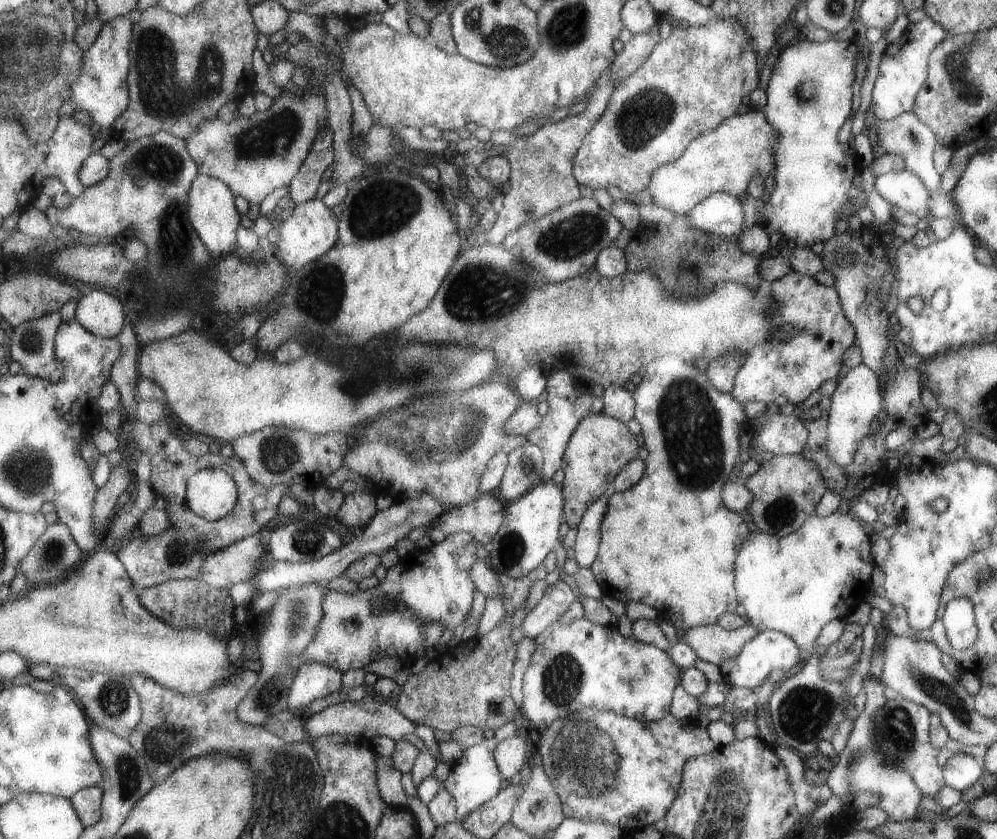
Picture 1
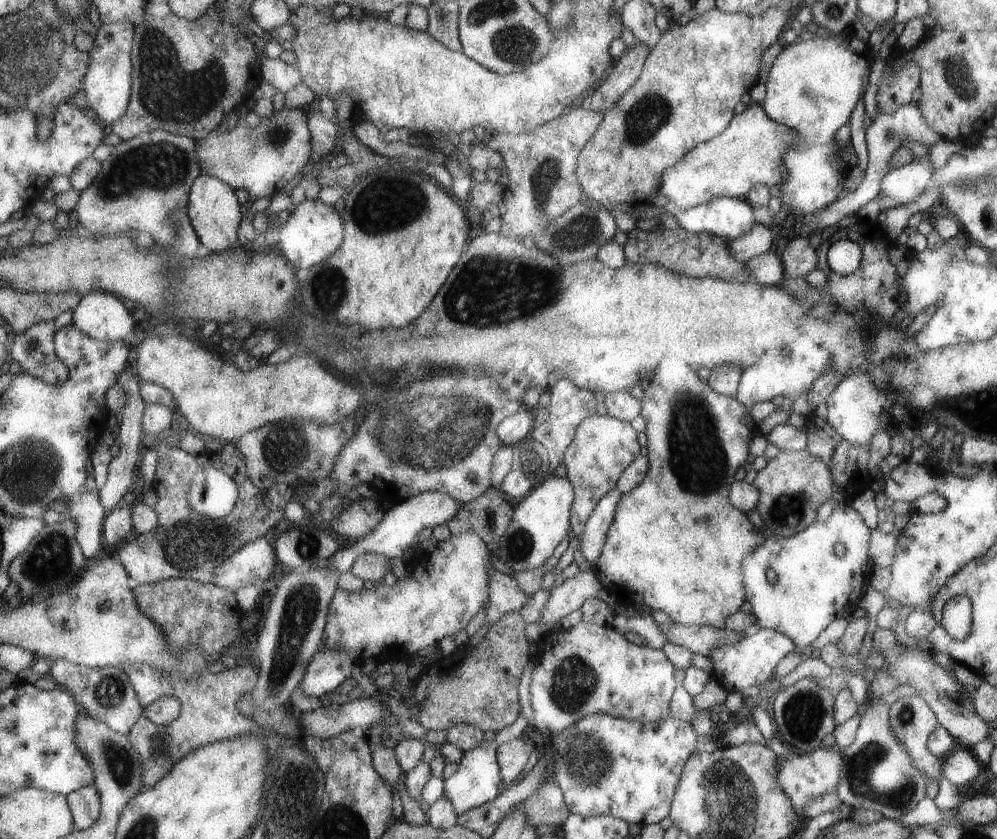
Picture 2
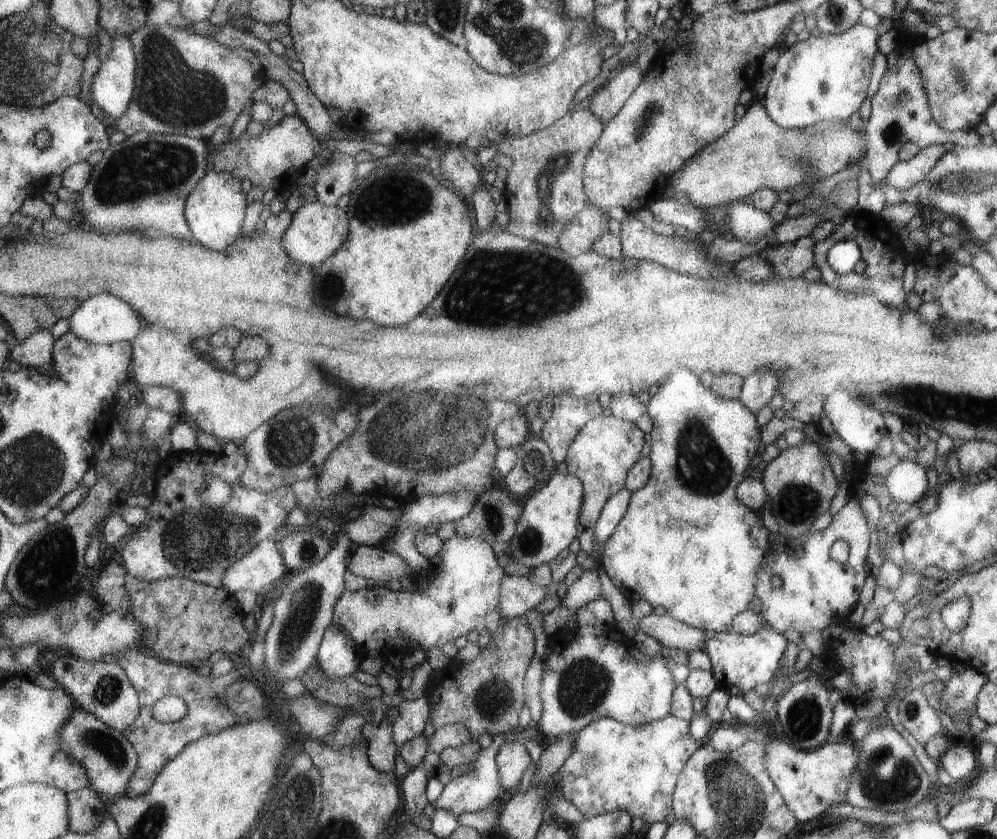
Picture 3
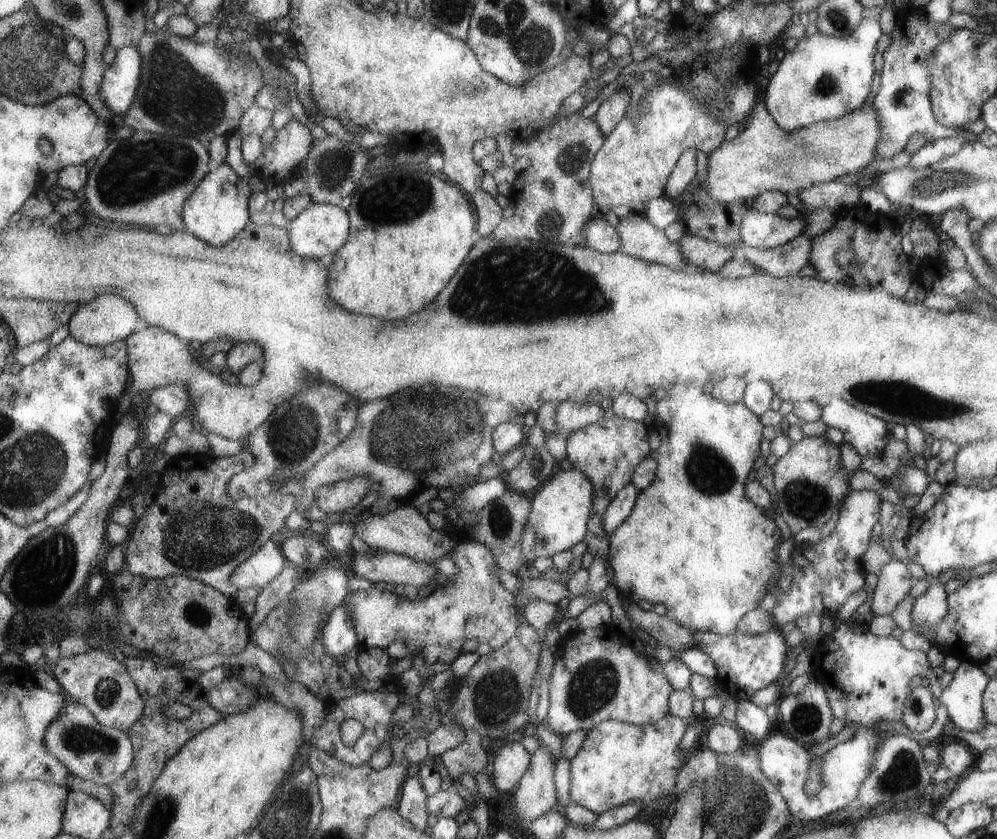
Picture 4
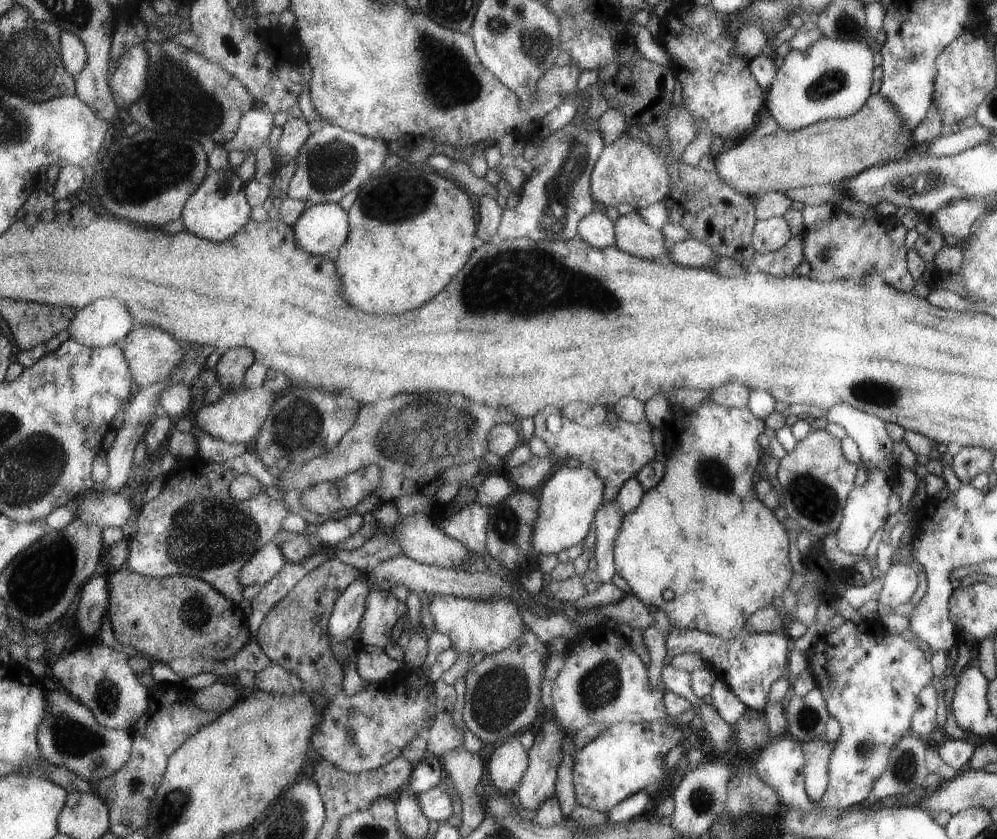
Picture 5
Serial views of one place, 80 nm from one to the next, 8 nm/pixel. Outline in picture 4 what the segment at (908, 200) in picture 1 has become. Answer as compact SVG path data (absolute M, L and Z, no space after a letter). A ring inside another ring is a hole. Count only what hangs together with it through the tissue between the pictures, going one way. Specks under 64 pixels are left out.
M961 129L961 136L947 137L925 143L919 150L916 150L908 163L914 169L920 169L931 163L937 162L940 158L952 155L957 152L966 142L967 137L972 136L971 131Z

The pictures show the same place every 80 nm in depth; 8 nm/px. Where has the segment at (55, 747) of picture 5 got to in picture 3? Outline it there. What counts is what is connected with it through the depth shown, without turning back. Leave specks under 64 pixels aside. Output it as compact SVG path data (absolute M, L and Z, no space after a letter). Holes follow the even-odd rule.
M78 706L64 730L60 732L60 744L84 766L90 786L95 788L105 802L122 797L128 791L128 784L138 767L139 755L132 741L124 732L110 727L92 712Z

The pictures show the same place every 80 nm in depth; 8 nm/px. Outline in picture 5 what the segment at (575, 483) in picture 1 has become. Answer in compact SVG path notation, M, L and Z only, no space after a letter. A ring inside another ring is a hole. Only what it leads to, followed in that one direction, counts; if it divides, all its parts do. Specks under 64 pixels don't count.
M545 407L545 412L537 411L534 421L534 434L545 441L553 455L566 460L576 458L581 465L596 470L605 480L605 503L615 501L623 485L635 477L646 464L661 458L651 440L654 426L647 419L638 423L618 419L610 424L607 422L601 426L586 428L569 420L562 414L562 410L557 408L547 410Z

